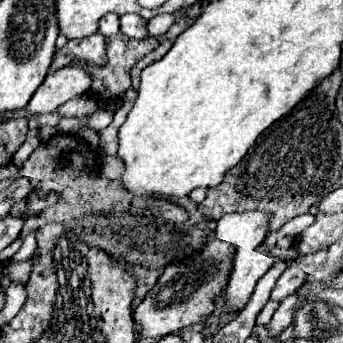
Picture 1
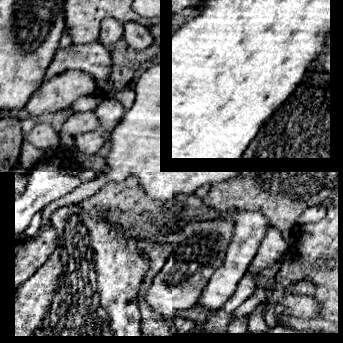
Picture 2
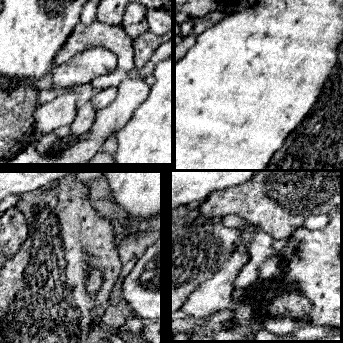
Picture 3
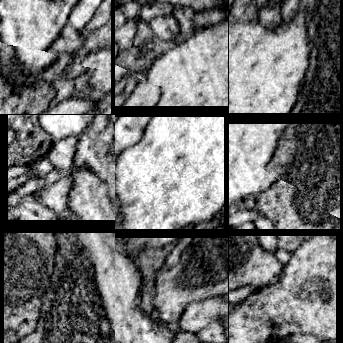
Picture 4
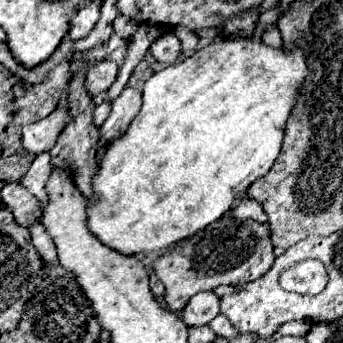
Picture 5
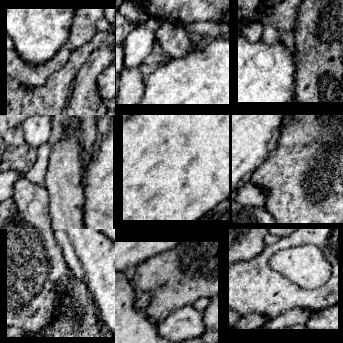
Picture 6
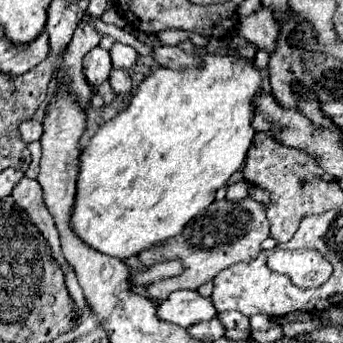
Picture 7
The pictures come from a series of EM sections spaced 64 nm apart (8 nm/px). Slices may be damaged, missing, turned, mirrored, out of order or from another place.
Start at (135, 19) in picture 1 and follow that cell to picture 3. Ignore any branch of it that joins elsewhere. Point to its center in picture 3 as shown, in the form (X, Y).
(160, 21)

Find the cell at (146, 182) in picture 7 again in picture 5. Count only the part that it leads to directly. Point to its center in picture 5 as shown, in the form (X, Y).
(215, 118)

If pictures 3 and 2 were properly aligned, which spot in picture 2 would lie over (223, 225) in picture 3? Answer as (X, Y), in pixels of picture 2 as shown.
(229, 216)

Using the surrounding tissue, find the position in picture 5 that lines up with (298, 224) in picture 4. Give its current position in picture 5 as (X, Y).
(291, 216)

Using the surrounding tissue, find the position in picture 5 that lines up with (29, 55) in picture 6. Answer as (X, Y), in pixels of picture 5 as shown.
(26, 48)

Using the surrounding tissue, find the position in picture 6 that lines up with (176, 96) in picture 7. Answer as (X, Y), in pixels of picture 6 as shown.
(187, 89)

